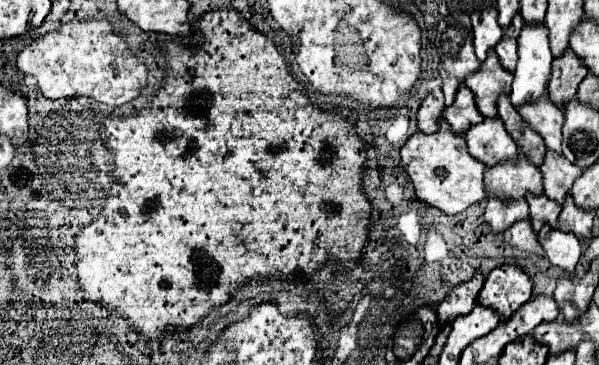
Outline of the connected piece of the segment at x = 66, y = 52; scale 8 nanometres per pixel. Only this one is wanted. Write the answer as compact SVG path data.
M70 21L62 29L46 33L30 43L16 59L16 67L24 75L32 75L42 95L60 97L92 97L110 107L124 105L140 95L146 85L146 65L130 53L126 43L116 37L108 21Z

